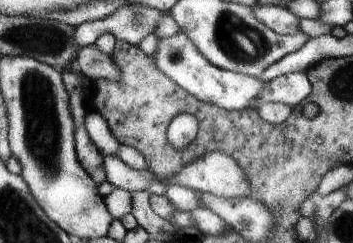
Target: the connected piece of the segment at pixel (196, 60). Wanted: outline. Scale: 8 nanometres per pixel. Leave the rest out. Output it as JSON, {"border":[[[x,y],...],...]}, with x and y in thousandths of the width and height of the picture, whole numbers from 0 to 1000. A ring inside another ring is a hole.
{"border":[[[518,128],[493,136],[487,152],[448,160],[433,243],[442,251],[442,276],[470,317],[482,317],[538,391],[646,457],[686,457],[703,444],[708,416],[720,416],[754,350],[754,333],[731,325],[728,313],[671,305],[606,276],[595,251],[584,251],[584,235],[555,202],[550,173],[538,169]]]}

